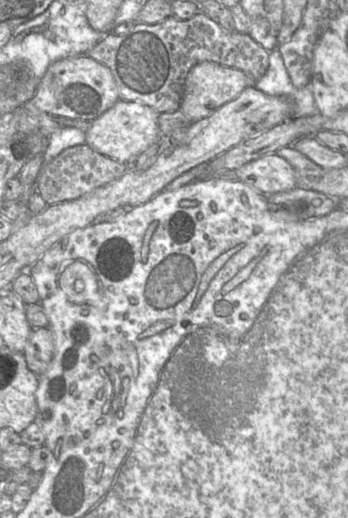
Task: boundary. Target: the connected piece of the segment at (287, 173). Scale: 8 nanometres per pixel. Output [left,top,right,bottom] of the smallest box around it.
[237,154,297,195]

